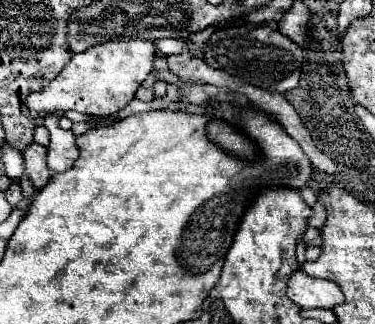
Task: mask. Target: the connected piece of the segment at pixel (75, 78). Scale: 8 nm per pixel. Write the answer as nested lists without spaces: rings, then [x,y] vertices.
[[[133,39],[133,41],[107,41],[95,47],[89,47],[83,53],[75,53],[71,61],[65,65],[65,69],[45,87],[43,91],[33,92],[27,97],[25,104],[30,110],[38,113],[56,114],[59,111],[81,111],[93,117],[109,117],[121,111],[129,105],[129,101],[135,97],[135,91],[145,81],[145,77],[153,69],[155,59],[155,41],[149,39]]]

